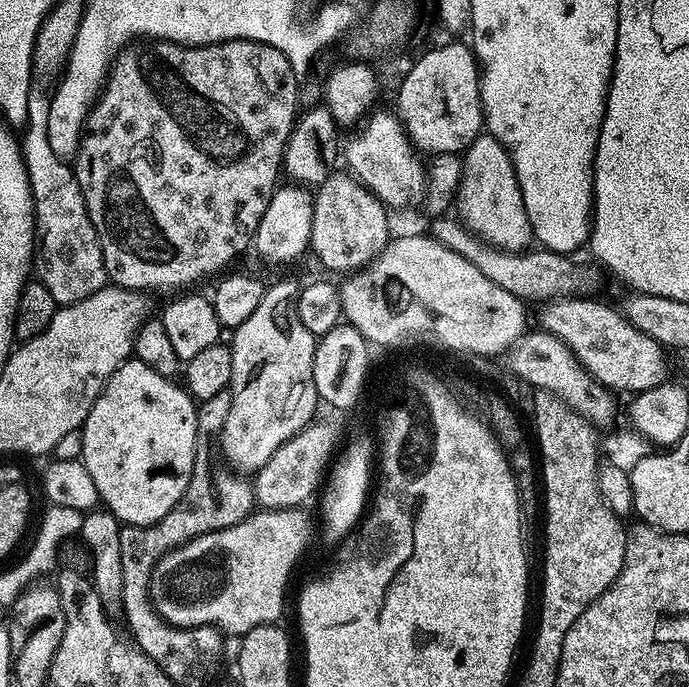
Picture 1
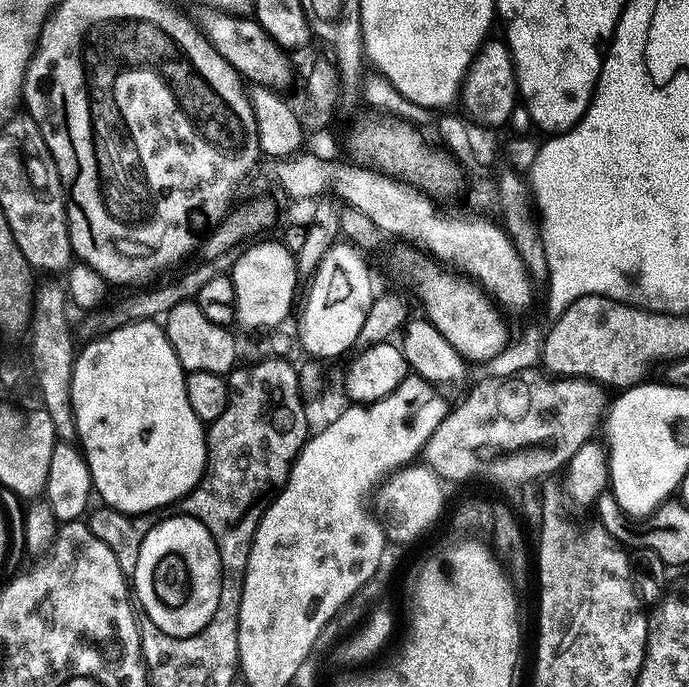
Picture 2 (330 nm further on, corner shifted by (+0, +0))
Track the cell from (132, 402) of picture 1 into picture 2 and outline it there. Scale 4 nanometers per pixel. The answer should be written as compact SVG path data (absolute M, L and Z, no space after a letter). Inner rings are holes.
M155 319L122 325L79 349L72 374L78 447L92 475L95 495L101 496L107 507L129 514L152 514L155 508L183 501L204 476L208 463L206 428L186 398L185 375L174 346Z

